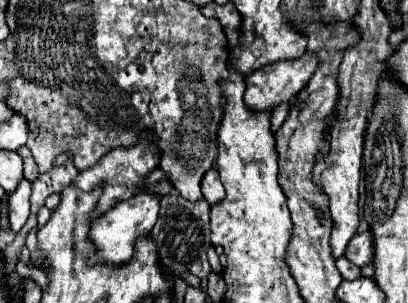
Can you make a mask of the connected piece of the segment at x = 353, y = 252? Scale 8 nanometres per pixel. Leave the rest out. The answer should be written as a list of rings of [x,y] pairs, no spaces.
[[[363,232],[363,234],[355,234],[347,246],[345,258],[351,260],[357,266],[365,266],[373,260],[375,256],[375,238],[371,232]]]

